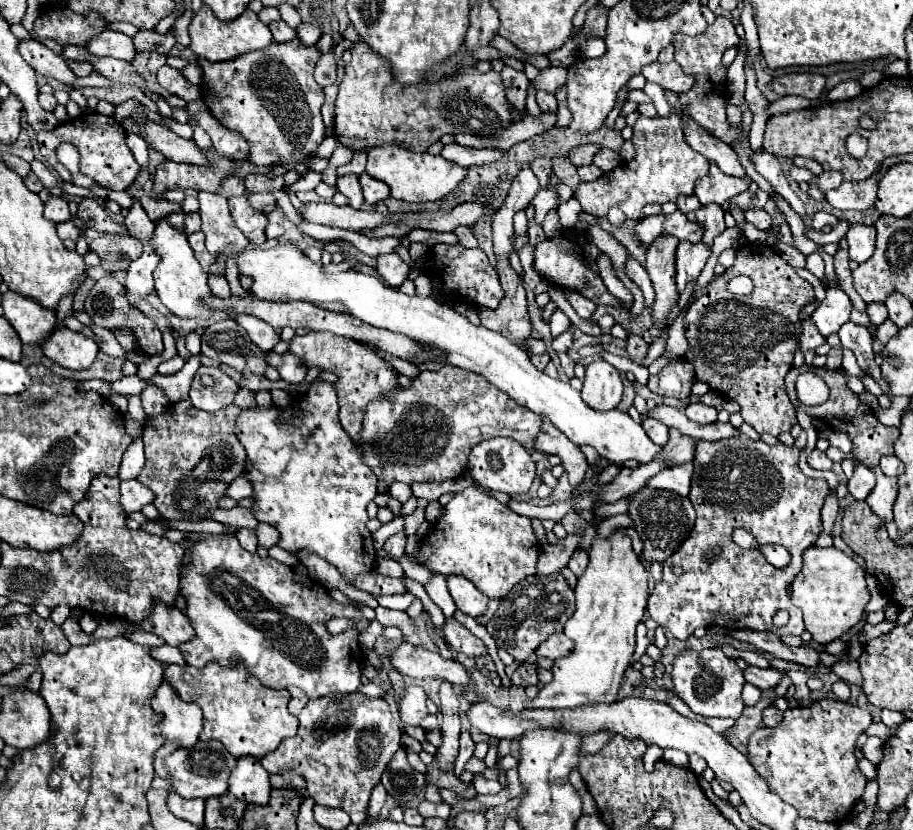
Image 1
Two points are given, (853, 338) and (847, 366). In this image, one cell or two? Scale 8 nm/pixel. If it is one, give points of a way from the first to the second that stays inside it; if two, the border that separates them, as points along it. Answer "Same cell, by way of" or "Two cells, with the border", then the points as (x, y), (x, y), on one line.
Two cells, with the border (843, 348), (853, 351), (853, 354), (857, 357), (857, 364), (859, 364), (861, 370), (866, 375)

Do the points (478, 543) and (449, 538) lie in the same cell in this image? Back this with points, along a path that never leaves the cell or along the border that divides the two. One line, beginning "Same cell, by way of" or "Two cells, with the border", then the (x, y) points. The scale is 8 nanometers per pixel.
Same cell, by way of (463, 537)

